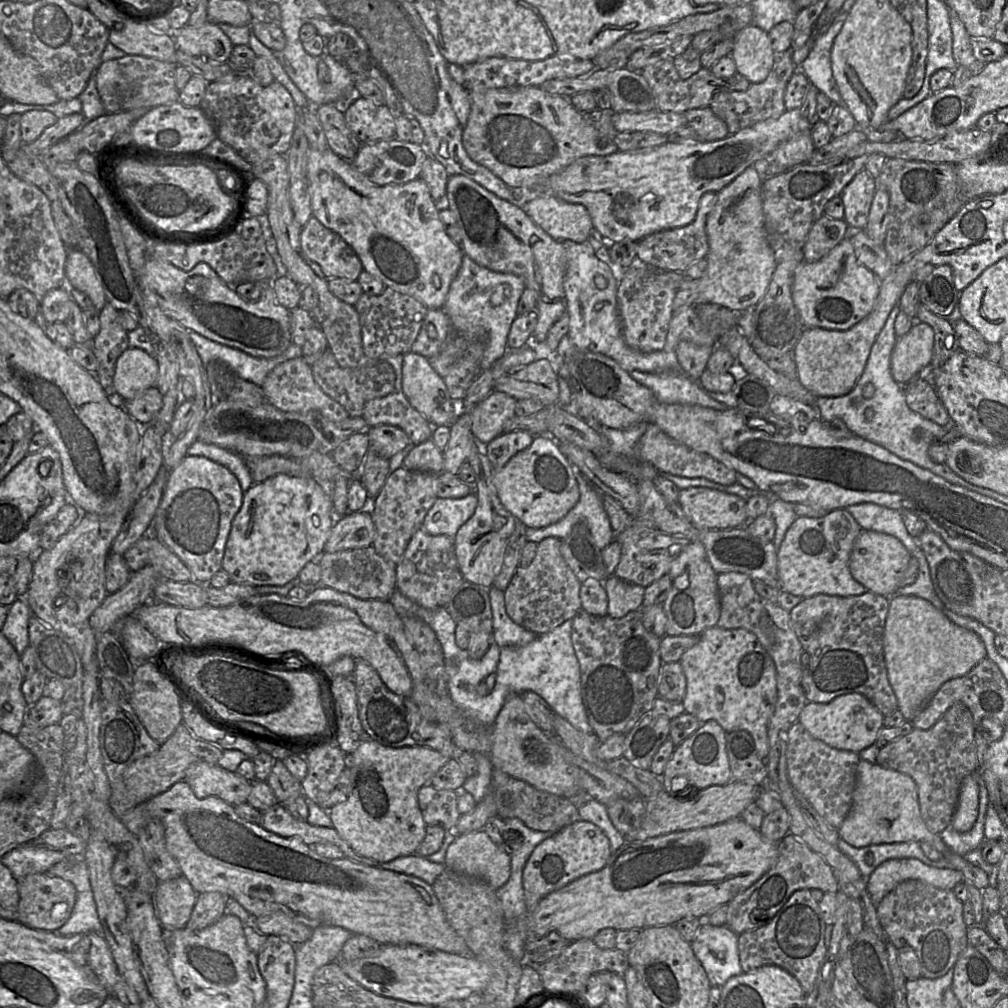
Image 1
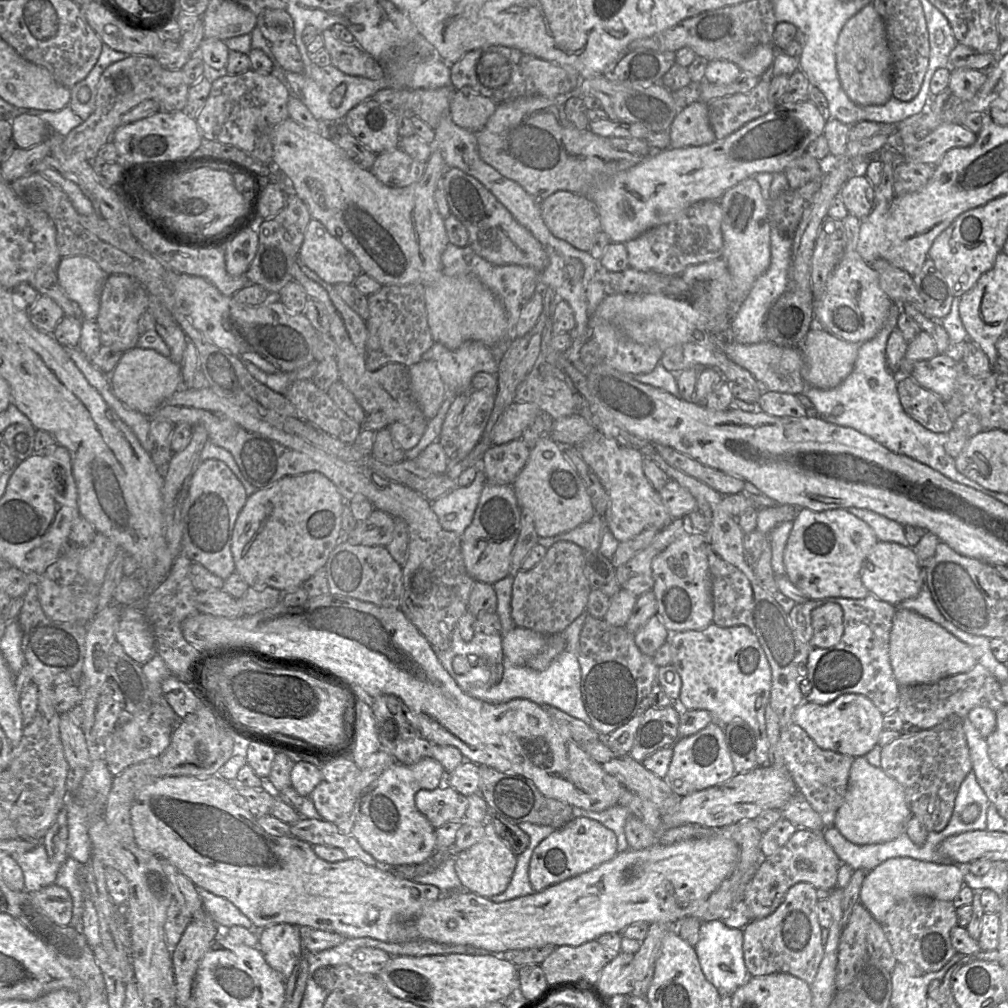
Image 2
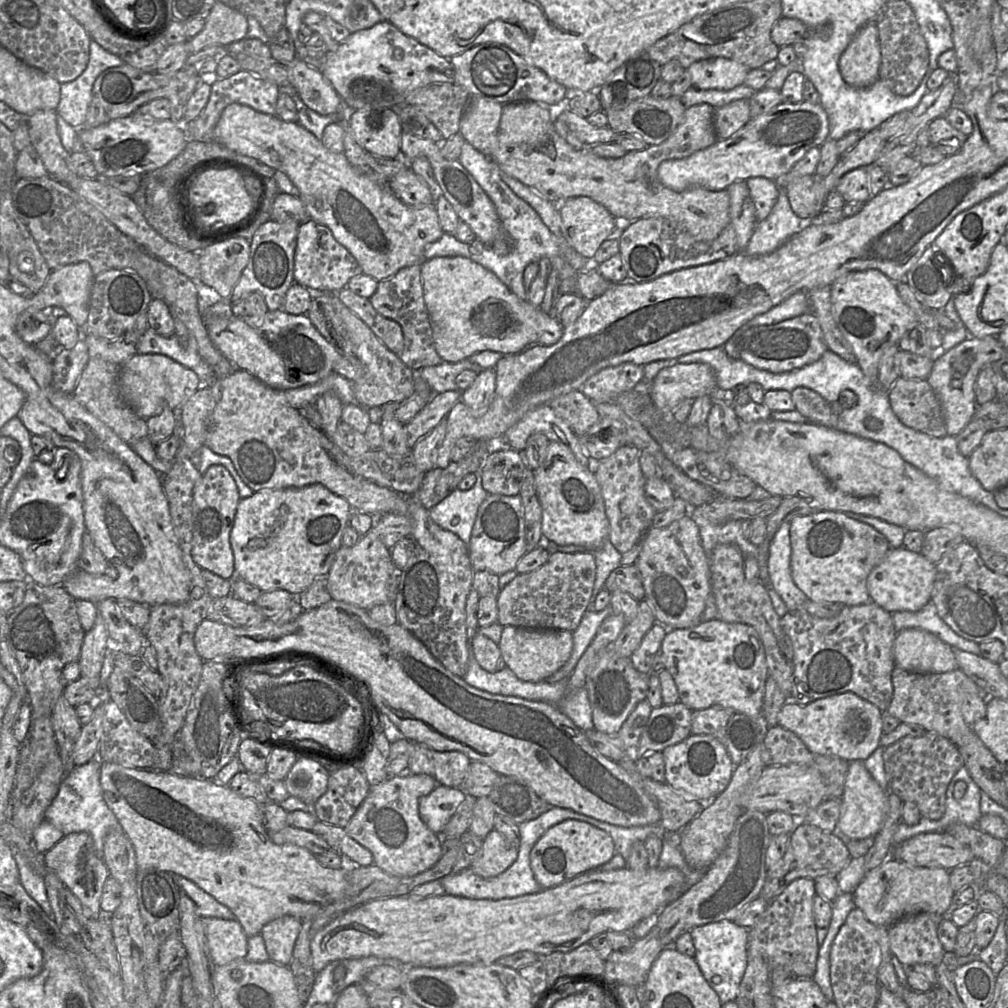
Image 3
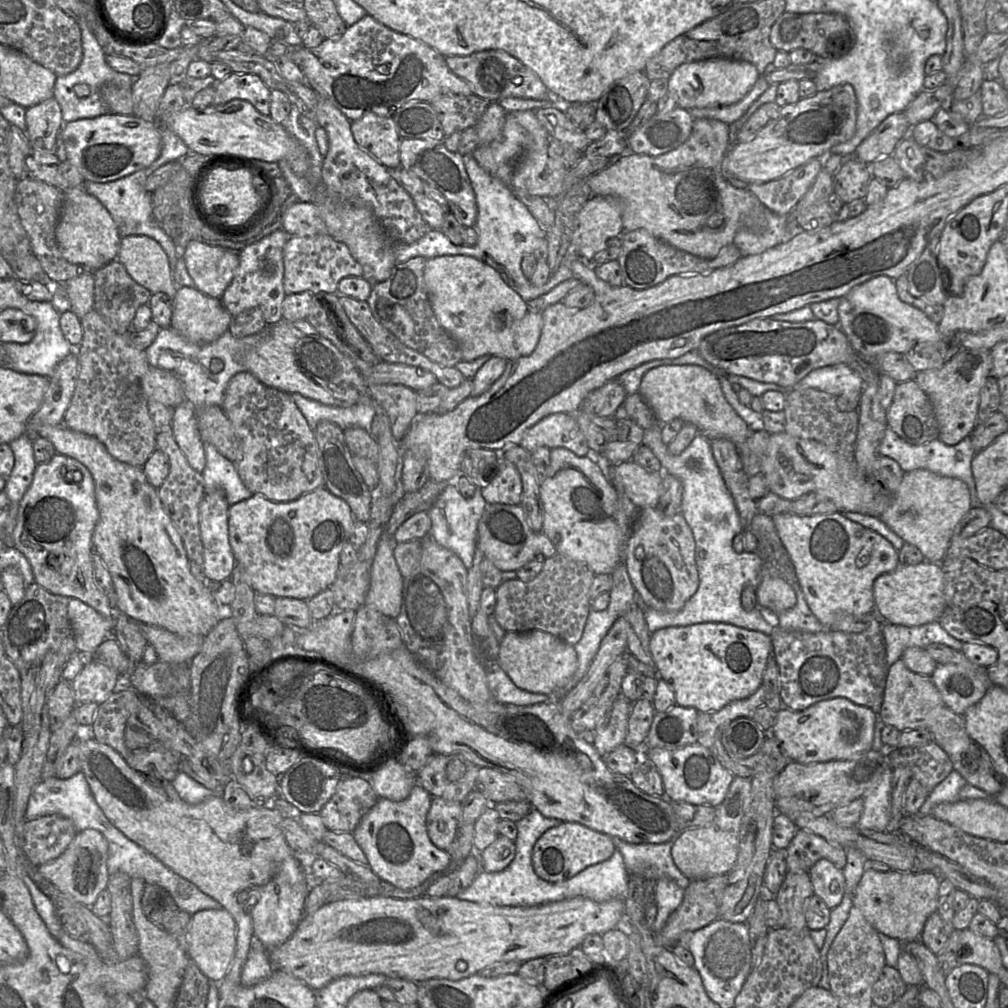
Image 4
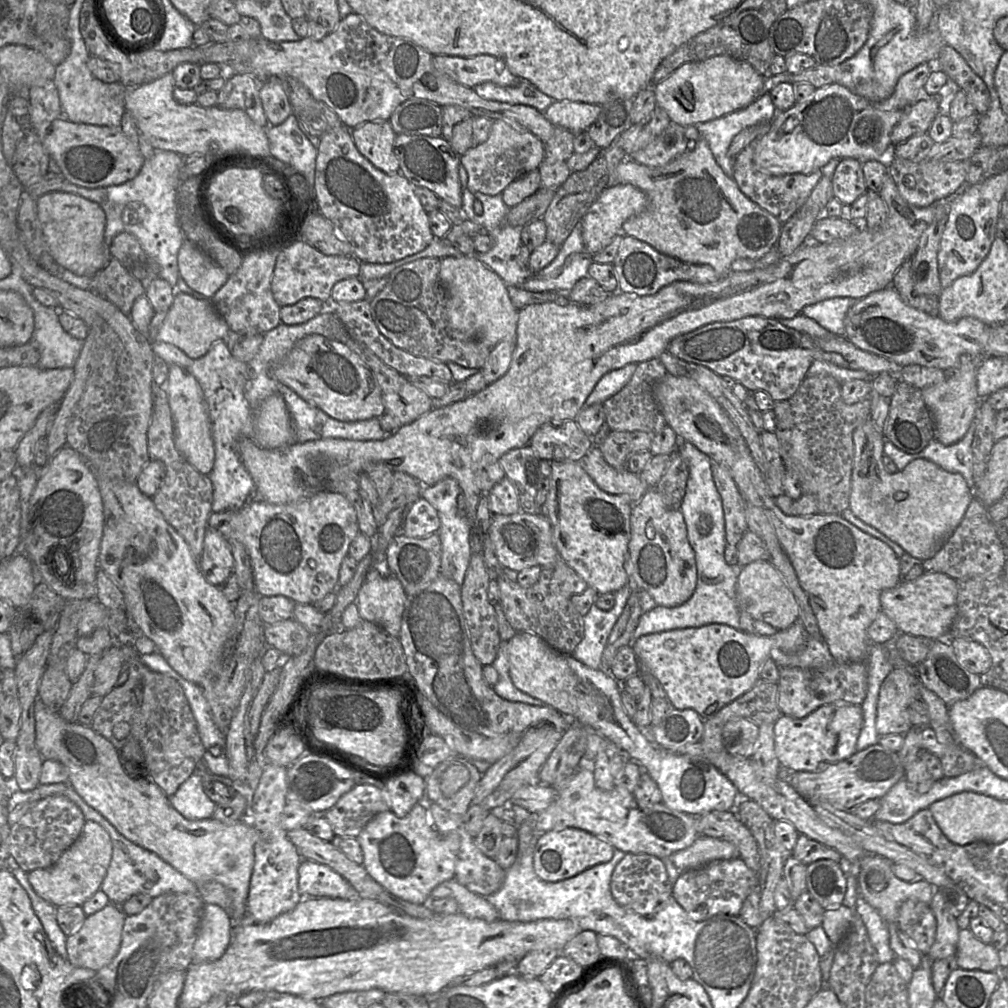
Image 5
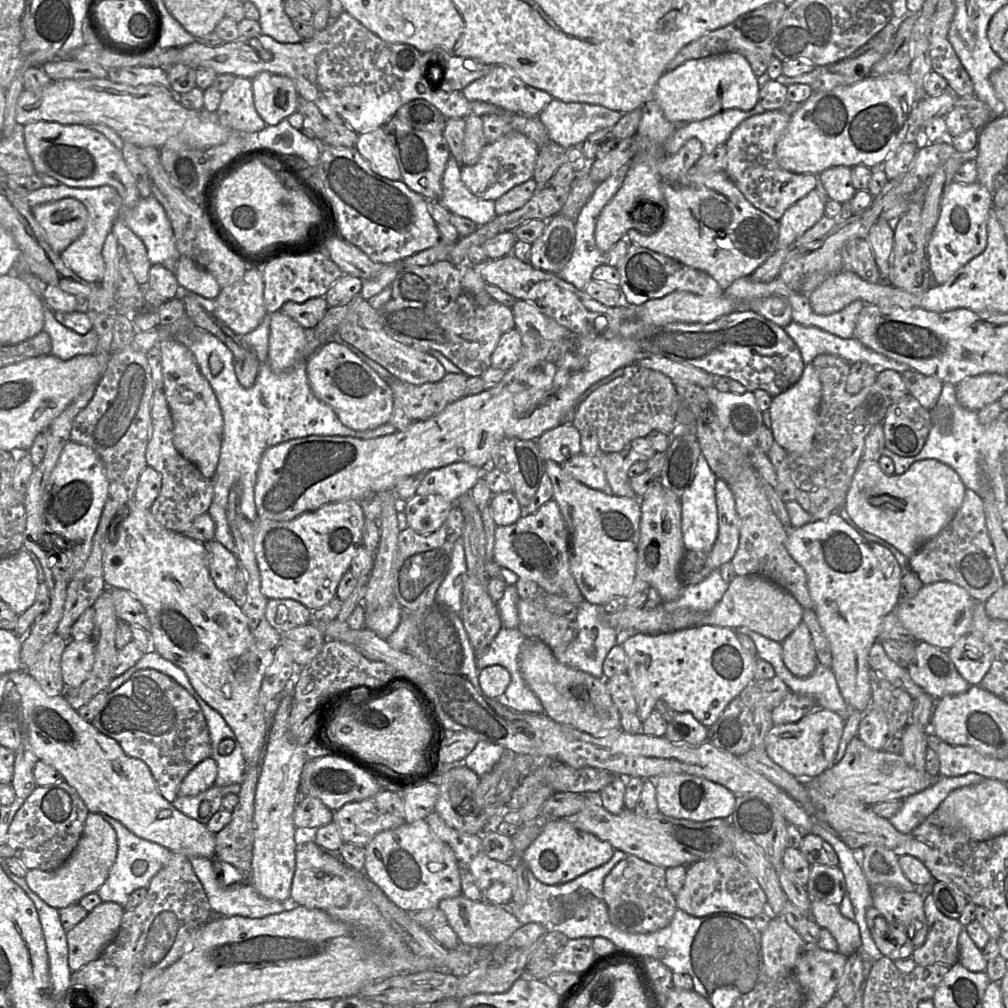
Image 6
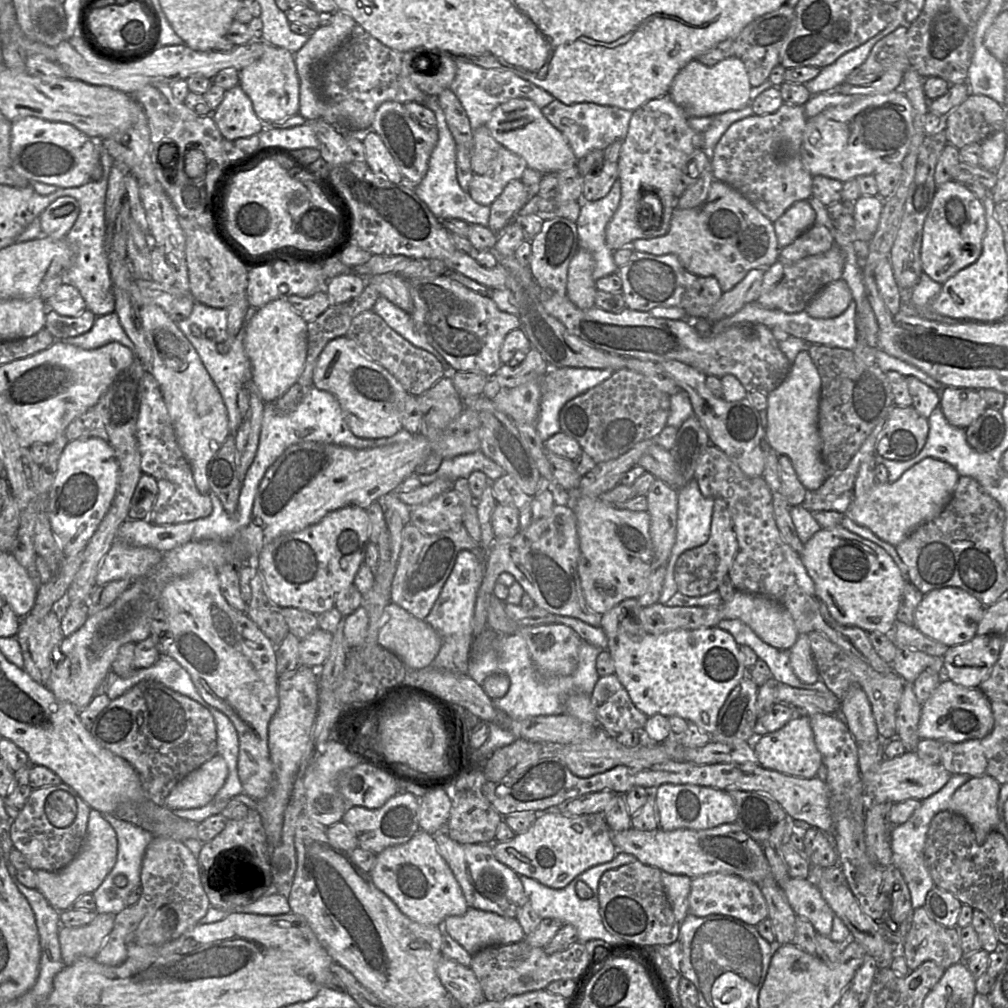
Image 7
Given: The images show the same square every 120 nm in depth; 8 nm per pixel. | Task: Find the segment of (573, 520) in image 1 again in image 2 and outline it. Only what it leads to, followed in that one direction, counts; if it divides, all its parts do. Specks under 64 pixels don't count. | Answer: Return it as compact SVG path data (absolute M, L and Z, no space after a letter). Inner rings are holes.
M595 513L588 522L585 522L568 532L553 537L539 537L538 545L548 549L556 542L568 541L577 544L585 550L597 551L601 544L603 525L603 518Z

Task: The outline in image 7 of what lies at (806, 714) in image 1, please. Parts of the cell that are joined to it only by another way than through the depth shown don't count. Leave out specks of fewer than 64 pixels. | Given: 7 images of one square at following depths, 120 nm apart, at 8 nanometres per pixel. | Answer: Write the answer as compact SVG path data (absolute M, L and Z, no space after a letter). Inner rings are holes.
M808 715L790 720L782 728L767 735L755 738L752 744L758 763L766 769L775 770L790 776L810 779L816 776L822 765Z

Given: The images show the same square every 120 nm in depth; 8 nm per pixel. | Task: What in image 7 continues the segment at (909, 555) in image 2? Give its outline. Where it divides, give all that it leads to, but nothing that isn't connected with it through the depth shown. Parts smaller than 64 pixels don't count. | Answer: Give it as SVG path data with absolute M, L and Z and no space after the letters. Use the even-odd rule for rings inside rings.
M941 587L924 594L914 613L914 626L927 637L948 647L961 645L977 635L985 606L973 595L958 587Z

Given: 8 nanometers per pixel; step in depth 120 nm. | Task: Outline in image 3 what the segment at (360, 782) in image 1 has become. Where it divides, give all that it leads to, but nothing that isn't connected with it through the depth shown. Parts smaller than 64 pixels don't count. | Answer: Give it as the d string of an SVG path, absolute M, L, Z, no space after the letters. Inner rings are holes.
M428 774L394 776L375 786L370 791L344 828L348 835L367 848L373 855L373 864L386 873L398 877L411 877L433 867L441 857L442 838L431 831L419 816L419 802L439 784Z

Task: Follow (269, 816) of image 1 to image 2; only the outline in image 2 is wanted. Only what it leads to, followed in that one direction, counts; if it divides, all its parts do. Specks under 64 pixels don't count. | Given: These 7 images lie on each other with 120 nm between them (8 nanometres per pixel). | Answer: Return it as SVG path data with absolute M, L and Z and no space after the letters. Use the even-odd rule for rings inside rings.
M301 817L297 822L290 825L292 836L308 842L312 846L325 845L340 848L347 858L358 859L368 866L376 866L378 863L354 837L343 834L335 823L324 819Z

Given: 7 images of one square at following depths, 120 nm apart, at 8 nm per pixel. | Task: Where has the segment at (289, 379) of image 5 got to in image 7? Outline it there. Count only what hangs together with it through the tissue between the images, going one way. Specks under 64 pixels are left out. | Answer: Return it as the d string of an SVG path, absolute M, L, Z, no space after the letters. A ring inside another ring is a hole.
M346 336L332 339L325 345L313 371L313 385L331 393L338 400L349 429L359 438L390 437L402 429L401 415L407 391L388 370L365 356Z

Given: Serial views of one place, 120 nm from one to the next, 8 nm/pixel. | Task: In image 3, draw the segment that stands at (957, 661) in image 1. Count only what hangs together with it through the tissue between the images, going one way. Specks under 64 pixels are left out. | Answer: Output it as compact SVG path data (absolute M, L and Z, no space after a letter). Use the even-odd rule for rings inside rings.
M921 629L897 632L893 656L896 666L912 673L944 673L958 668L953 647Z

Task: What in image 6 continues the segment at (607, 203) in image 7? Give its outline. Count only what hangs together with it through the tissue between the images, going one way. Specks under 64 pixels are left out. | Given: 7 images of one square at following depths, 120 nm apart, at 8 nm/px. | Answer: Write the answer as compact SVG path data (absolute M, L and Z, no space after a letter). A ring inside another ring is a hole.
M631 161L621 166L609 178L597 185L593 195L583 206L575 219L575 243L572 256L564 268L557 274L562 280L571 283L577 289L583 291L592 280L594 269L603 264L603 253L596 245L594 231L597 218L604 206L612 199L624 182L630 168Z

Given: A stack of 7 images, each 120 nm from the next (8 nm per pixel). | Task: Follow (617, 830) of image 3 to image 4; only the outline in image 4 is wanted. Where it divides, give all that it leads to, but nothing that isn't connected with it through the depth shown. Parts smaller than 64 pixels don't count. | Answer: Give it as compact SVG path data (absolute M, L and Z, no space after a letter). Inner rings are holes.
M612 837L621 852L628 875L642 875L647 880L670 878L685 889L690 881L675 865L671 849L674 840L661 844L632 844L618 837Z

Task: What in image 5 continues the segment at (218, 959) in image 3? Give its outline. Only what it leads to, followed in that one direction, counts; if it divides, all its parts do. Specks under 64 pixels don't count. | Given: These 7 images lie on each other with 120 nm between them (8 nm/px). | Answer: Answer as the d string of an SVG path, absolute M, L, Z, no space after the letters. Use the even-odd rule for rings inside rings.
M215 904L205 905L193 946L193 962L221 958L231 942L233 925L234 921L224 909Z

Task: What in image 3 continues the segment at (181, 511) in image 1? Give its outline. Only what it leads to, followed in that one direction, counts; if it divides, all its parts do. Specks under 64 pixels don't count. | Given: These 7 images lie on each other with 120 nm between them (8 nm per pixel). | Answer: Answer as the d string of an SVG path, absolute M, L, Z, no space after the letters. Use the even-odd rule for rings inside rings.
M221 465L210 466L196 482L192 498L193 560L203 570L208 570L226 580L235 579L230 533L241 498L233 477Z

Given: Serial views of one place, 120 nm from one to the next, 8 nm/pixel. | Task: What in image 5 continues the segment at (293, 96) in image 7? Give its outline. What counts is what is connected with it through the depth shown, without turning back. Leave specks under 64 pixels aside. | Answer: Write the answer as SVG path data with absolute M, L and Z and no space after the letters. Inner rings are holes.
M270 77L261 83L259 96L269 125L282 124L293 112L282 80Z

